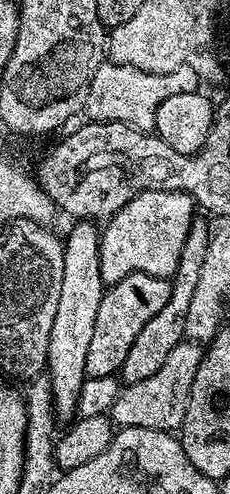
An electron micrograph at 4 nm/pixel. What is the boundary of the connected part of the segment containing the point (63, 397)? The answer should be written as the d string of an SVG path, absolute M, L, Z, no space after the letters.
M78 220L64 234L64 284L60 284L60 304L56 307L56 320L52 320L52 332L48 336L48 356L46 370L54 397L54 413L59 419L73 419L78 413L78 401L82 385L86 382L86 361L88 344L92 341L92 331L96 329L96 312L104 293L104 283L100 276L99 227L90 220Z

